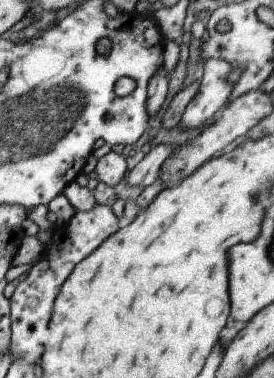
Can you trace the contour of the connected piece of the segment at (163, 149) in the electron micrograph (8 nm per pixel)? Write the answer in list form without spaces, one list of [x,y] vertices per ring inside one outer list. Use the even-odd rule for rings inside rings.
[[[164,142],[151,146],[127,174],[127,184],[146,187],[158,178],[161,163],[171,154],[172,146]]]

